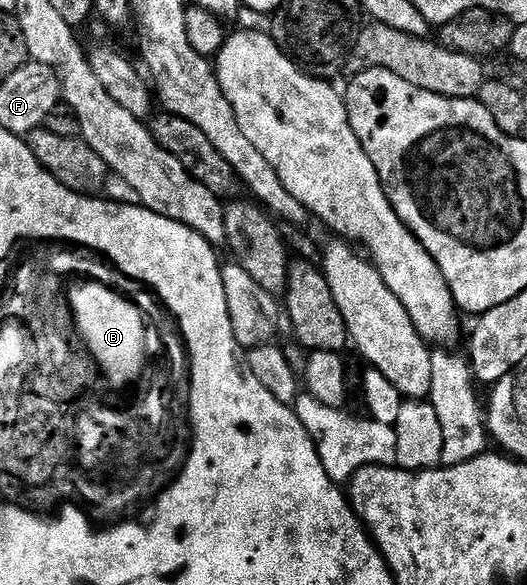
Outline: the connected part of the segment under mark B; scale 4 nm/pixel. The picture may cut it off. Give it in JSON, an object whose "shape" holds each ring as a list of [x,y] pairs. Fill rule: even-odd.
{"shape":[[[89,280],[66,286],[63,299],[65,308],[70,310],[70,316],[74,321],[75,338],[79,338],[81,333],[85,334],[113,382],[123,384],[130,381],[138,373],[139,366],[139,321],[143,319],[140,310],[121,302],[119,298],[115,298],[113,294],[105,292]]]}

